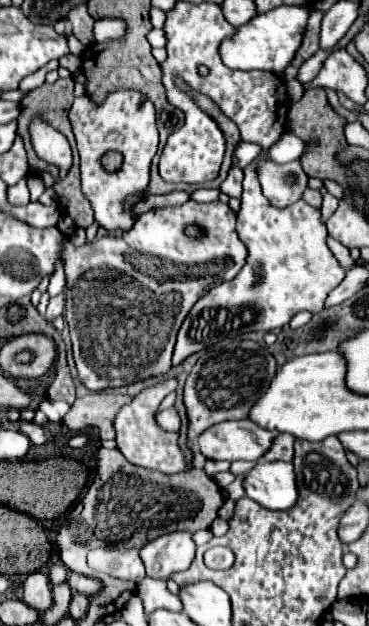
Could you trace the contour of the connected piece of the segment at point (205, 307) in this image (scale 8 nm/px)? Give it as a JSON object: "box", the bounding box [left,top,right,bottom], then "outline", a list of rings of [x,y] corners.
{"box":[172,160,346,368],"outline":[[[258,160],[244,168],[244,192],[236,230],[250,250],[246,266],[234,280],[214,286],[192,306],[178,330],[172,356],[174,368],[188,356],[206,350],[224,338],[234,338],[236,328],[238,336],[254,330],[270,332],[288,324],[300,310],[308,310],[312,314],[322,312],[326,296],[346,276],[346,270],[326,244],[328,232],[320,222],[320,212],[306,202],[274,208],[258,184]]]}

